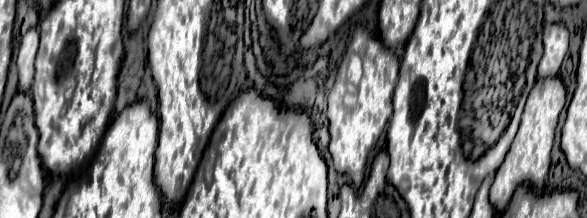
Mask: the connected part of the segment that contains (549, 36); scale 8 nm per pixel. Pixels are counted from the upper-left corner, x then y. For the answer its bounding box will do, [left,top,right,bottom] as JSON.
[538,22,568,76]

